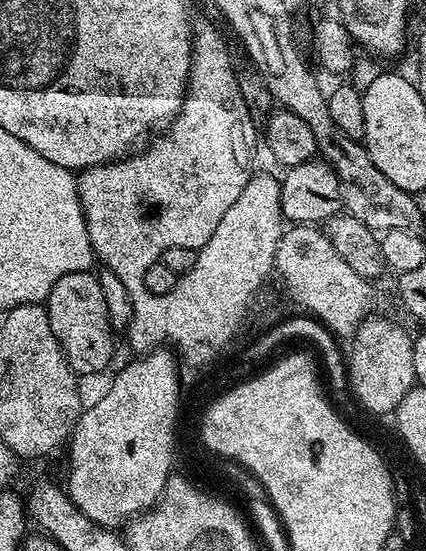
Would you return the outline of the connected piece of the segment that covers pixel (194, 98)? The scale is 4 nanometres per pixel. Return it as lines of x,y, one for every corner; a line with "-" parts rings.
196,23
192,29
192,70
188,72
188,86
184,89
184,100
180,105
180,111
167,124
168,132
160,135
156,139
153,147
145,149
141,155
136,155
133,159
117,158
115,161
100,163
96,167
86,167
79,172
75,180
76,193
80,198
80,205
84,210
85,229
88,231
89,245
92,247
92,254
97,260
104,262
103,266
118,277
118,281
124,287
129,287
135,279
144,279
146,269
150,265
161,262
167,251
189,251
195,252
206,245
210,237
214,237
214,229
218,229
218,221
222,221
226,209
238,201
242,189
246,189
250,178
248,166
252,163
252,146
258,143
258,127
250,119
250,112
243,100
242,92
239,89
241,76
236,73
236,67
232,64
232,55
228,52
228,43
224,40
224,35
212,23

